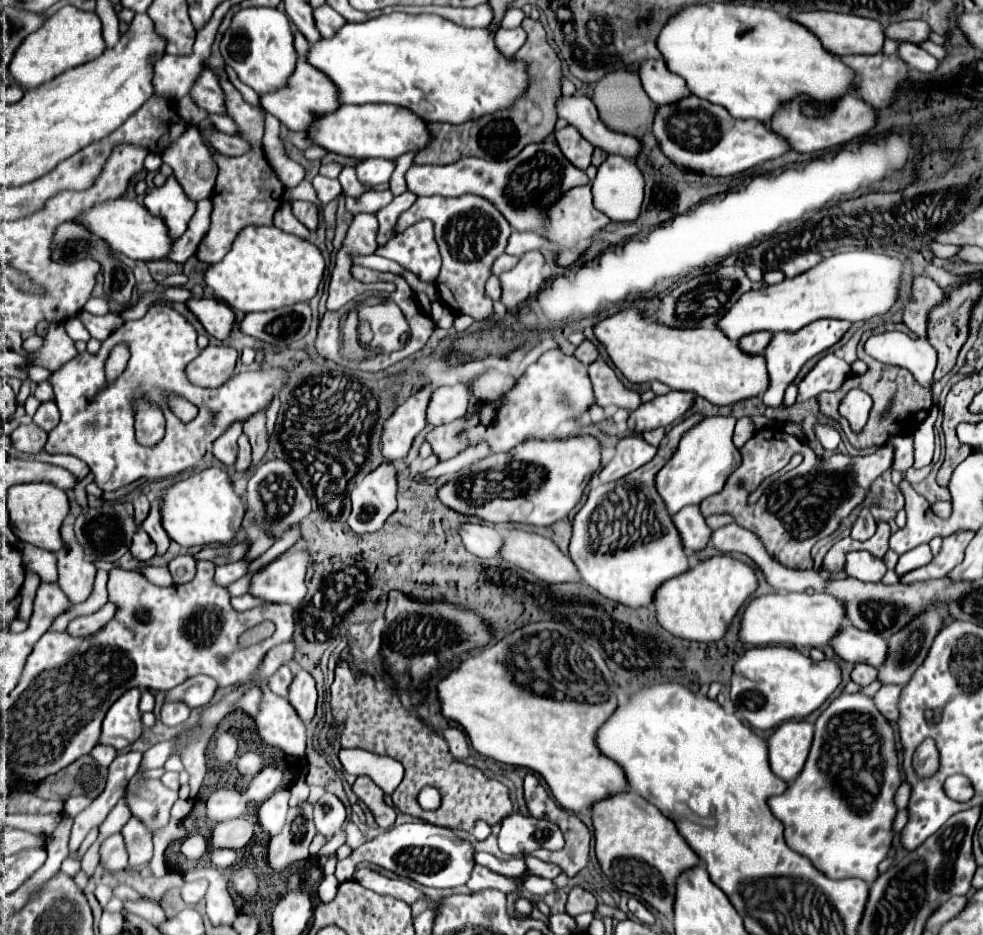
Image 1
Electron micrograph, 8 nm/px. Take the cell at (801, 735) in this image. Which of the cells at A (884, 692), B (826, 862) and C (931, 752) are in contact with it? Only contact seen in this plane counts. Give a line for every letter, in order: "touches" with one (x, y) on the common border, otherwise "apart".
A: apart
B: touches (807, 755)
C: apart

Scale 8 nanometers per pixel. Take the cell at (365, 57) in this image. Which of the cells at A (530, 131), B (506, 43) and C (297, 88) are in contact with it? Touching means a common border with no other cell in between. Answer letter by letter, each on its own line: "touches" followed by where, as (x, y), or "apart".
A: touches (494, 110)
B: touches (497, 49)
C: touches (326, 77)

